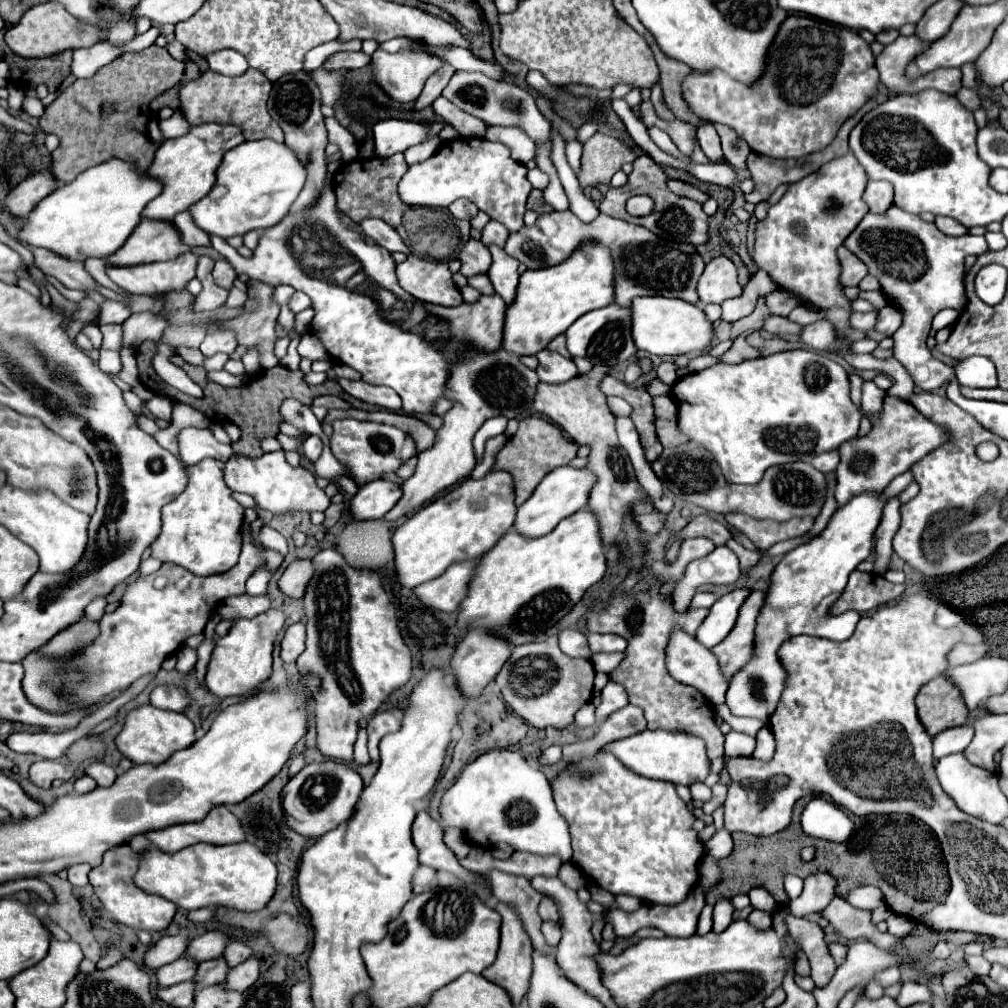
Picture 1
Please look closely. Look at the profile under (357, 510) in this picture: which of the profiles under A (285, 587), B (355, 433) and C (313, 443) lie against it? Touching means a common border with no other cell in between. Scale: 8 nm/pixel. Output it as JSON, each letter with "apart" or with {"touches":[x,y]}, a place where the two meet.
{"A":"apart","B":{"touches":[370,481]},"C":"apart"}

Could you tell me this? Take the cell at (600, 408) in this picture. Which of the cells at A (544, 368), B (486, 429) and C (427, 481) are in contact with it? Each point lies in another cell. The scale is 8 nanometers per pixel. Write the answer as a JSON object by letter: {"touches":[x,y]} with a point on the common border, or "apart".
{"A":{"touches":[558,383]},"B":"apart","C":{"touches":[533,396]}}

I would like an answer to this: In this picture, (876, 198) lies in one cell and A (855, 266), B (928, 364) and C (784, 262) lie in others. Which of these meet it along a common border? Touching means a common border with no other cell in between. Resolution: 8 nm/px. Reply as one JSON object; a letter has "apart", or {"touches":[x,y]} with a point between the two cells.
{"A":"apart","B":{"touches":[881,213]},"C":{"touches":[863,198]}}

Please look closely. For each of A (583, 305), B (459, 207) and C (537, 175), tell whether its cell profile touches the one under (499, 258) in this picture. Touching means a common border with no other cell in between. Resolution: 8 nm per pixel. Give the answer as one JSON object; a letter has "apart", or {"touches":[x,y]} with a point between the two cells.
{"A":{"touches":[515,291]},"B":"apart","C":"apart"}

